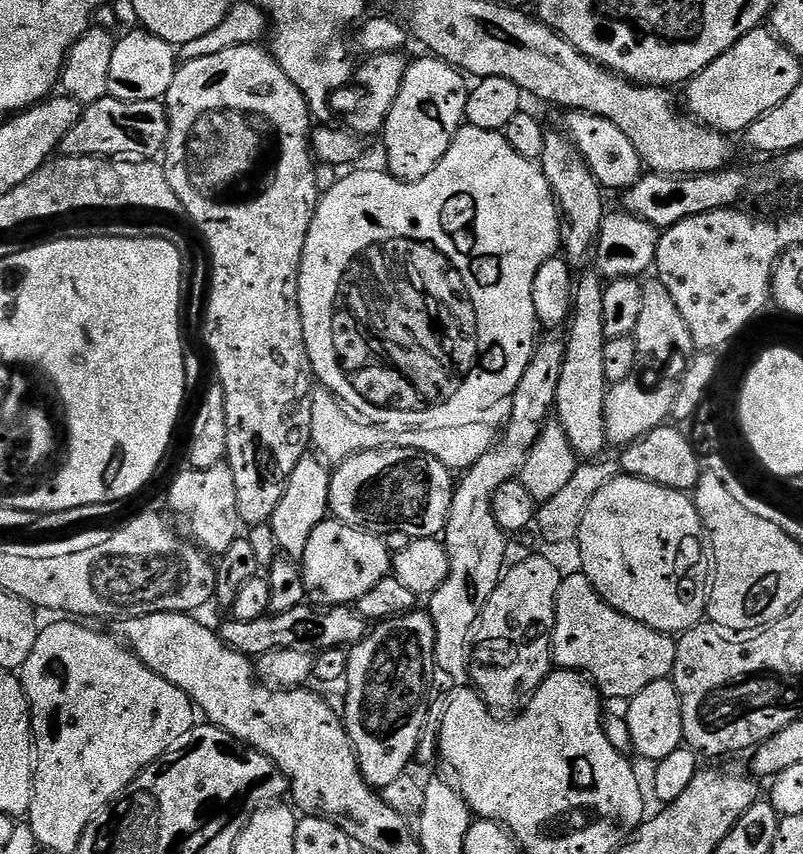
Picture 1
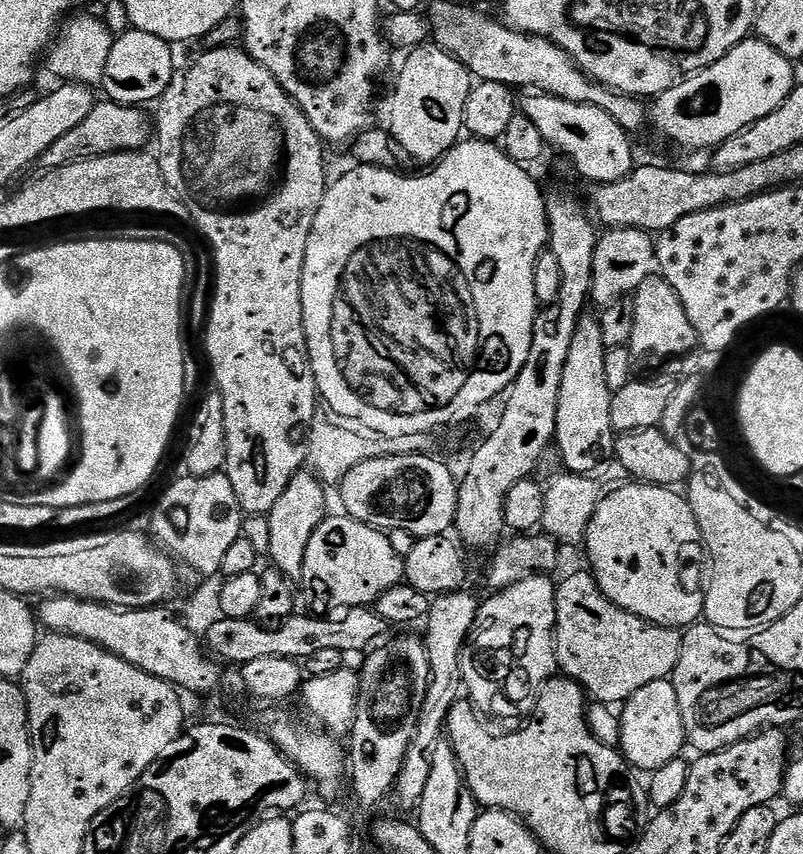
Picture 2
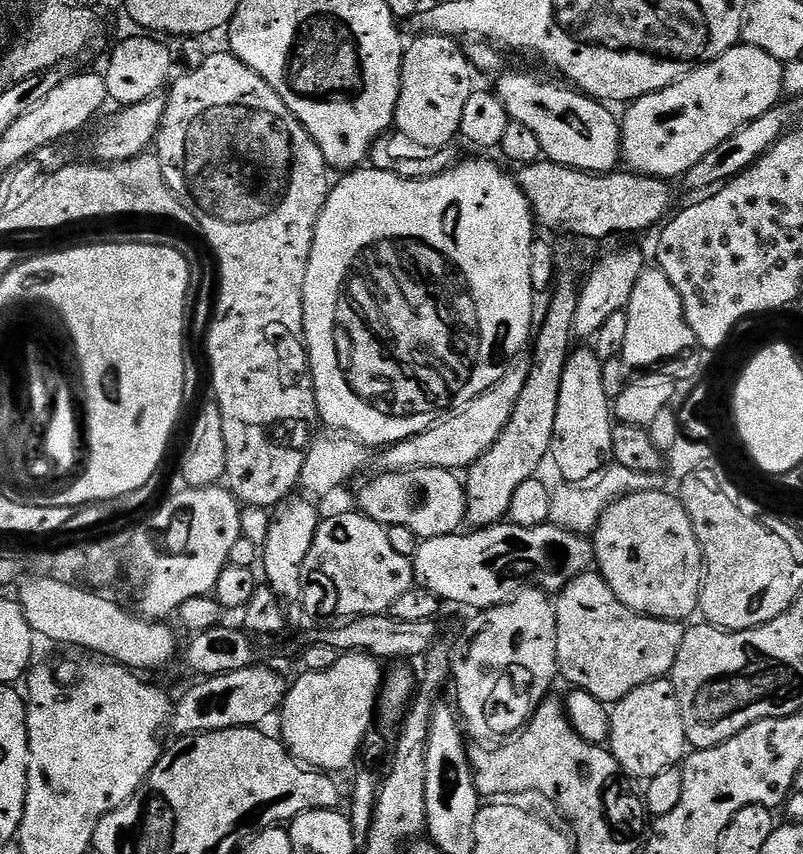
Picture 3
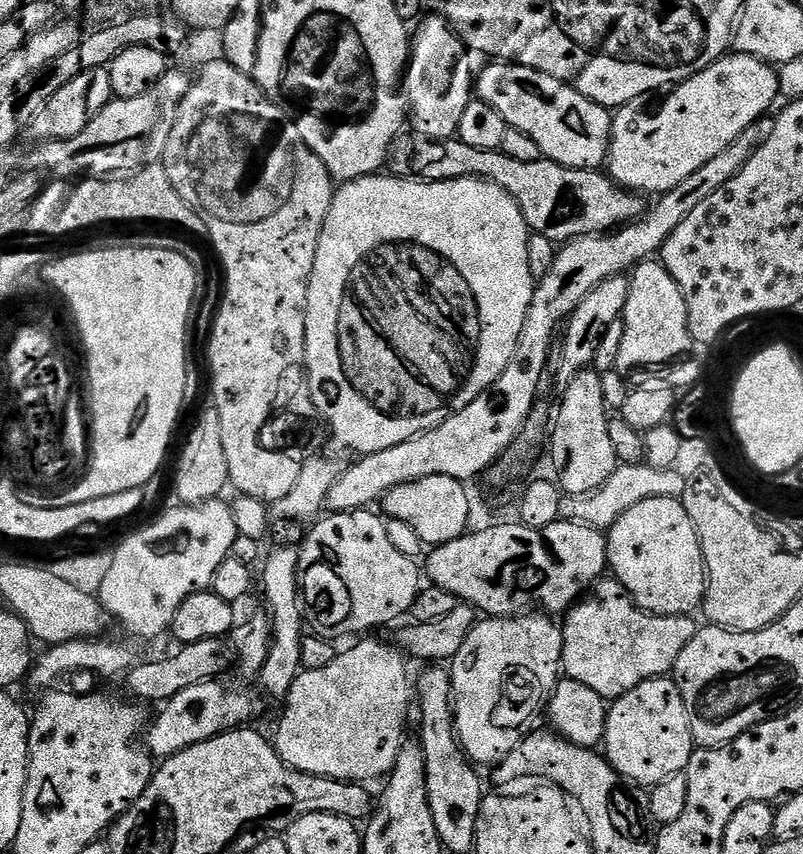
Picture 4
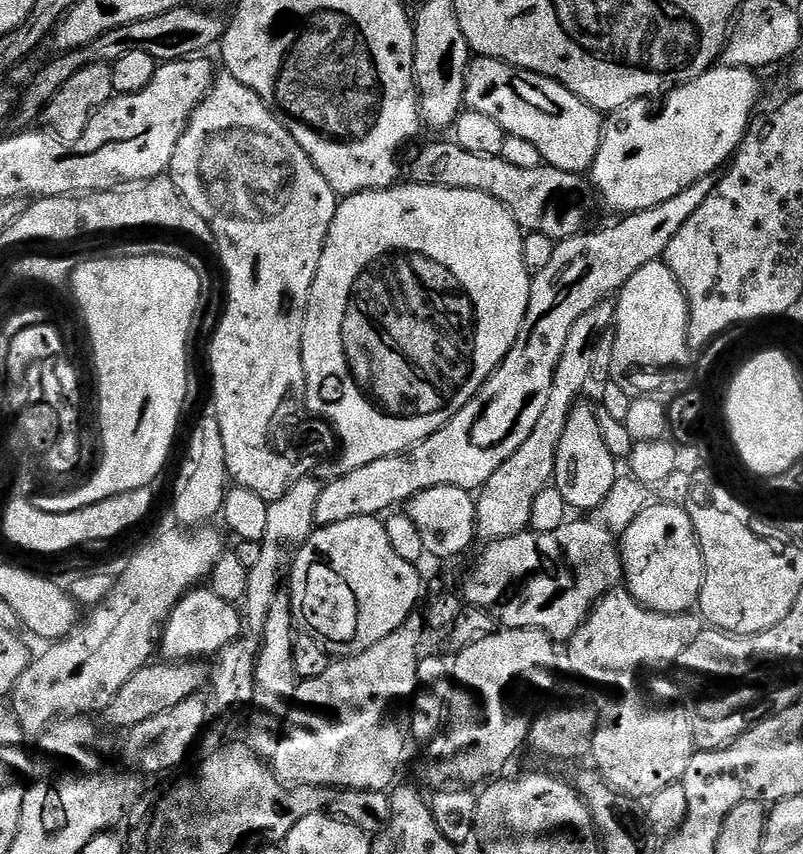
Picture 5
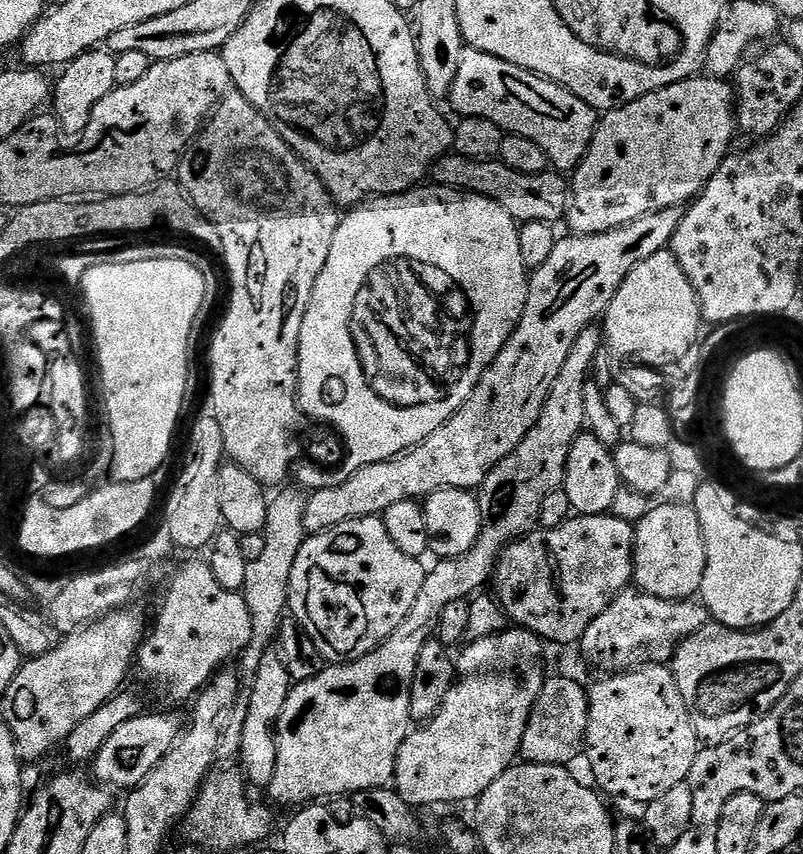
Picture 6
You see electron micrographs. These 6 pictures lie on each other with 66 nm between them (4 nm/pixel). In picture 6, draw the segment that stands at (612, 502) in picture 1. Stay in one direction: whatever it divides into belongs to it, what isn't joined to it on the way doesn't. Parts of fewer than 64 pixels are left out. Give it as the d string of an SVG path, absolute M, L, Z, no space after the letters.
M656 504L649 507L634 531L636 543L632 546L632 562L635 587L654 598L693 599L699 593L706 574L706 546L695 510L686 505Z

